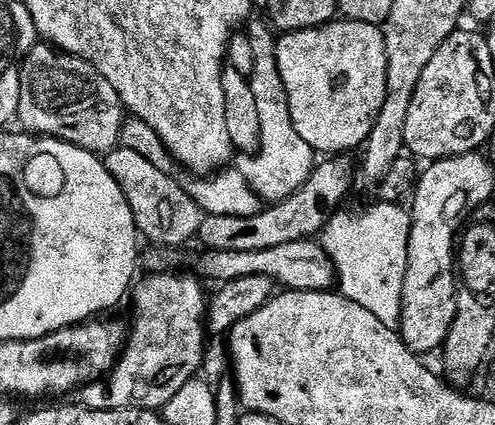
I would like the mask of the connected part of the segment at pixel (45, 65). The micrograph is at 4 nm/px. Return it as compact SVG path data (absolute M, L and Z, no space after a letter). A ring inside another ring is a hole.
M38 42L20 65L16 120L25 133L52 136L87 152L107 154L119 145L125 119L126 109L118 90L90 62L61 54L55 47Z

